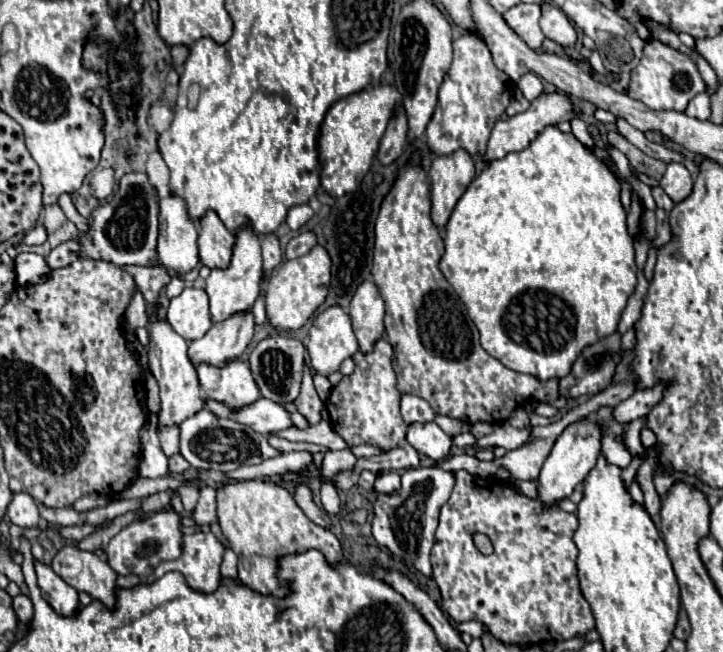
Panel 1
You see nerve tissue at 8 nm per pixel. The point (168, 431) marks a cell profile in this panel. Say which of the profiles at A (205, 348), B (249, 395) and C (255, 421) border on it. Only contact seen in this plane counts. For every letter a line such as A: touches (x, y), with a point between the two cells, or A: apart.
A: apart
B: apart
C: apart

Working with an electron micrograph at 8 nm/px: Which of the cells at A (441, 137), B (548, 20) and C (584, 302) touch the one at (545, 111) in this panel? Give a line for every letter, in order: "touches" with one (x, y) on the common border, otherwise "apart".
A: touches (488, 137)
B: apart
C: touches (520, 149)

